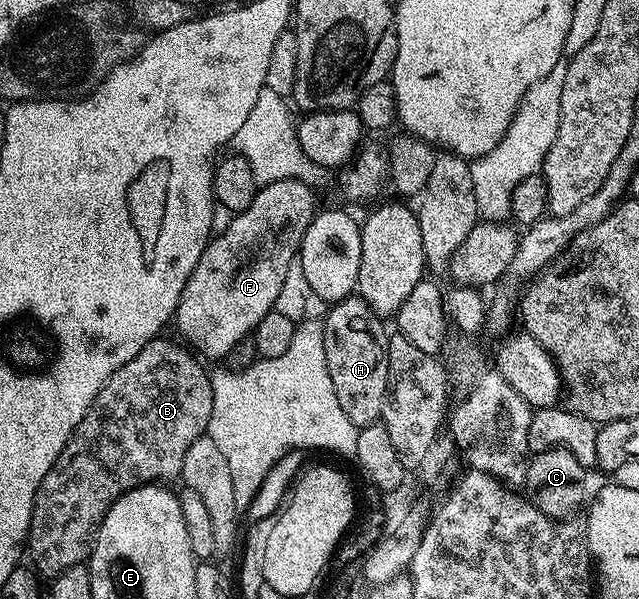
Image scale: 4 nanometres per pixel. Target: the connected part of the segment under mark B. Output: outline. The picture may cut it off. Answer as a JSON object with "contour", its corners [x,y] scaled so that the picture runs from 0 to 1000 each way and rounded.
{"contour":[[[255,568],[227,573],[219,589],[208,593],[196,613],[185,616],[163,639],[152,666],[146,666],[139,686],[133,686],[127,706],[121,706],[102,740],[89,773],[83,773],[77,793],[64,800],[39,912],[63,958],[85,960],[116,943],[131,942],[144,922],[149,890],[174,841],[191,823],[200,823],[216,810],[268,806],[261,803],[272,796],[275,801],[286,788],[290,753],[302,746],[310,730],[324,723],[333,686],[330,623],[318,618],[319,604],[297,581]]]}

